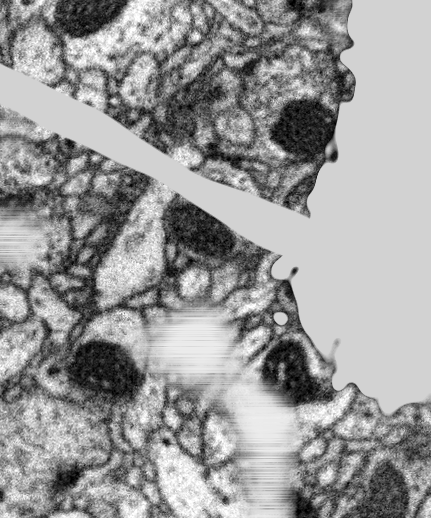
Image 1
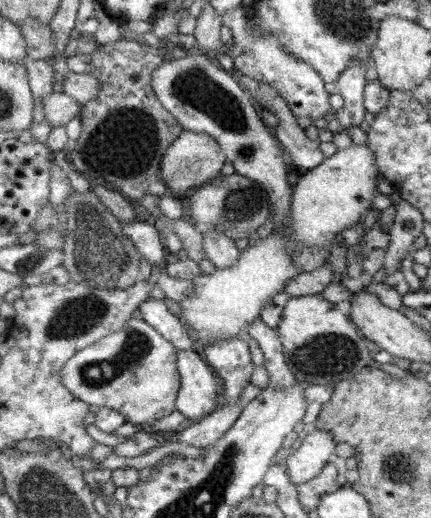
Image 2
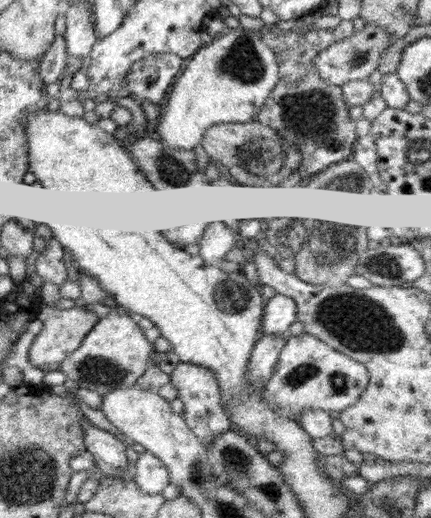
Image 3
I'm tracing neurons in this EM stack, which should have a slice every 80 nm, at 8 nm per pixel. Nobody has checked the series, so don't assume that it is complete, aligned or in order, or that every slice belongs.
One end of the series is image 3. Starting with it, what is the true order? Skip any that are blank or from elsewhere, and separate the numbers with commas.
3, 2, 1

